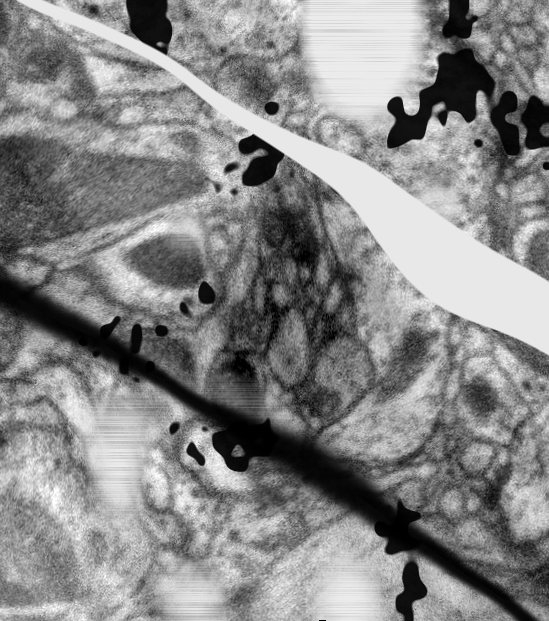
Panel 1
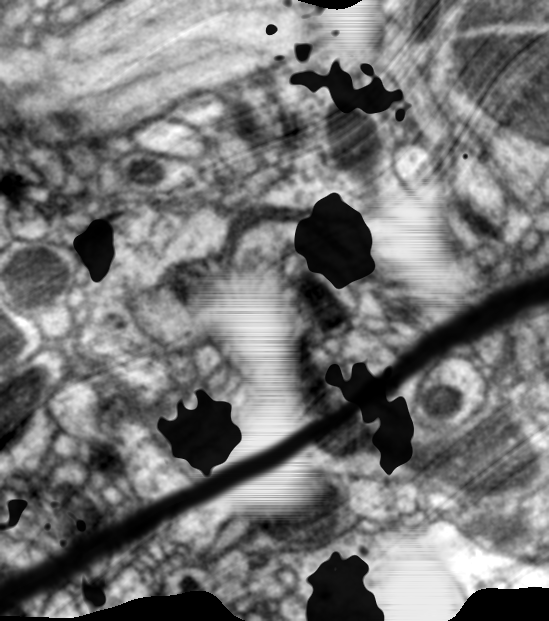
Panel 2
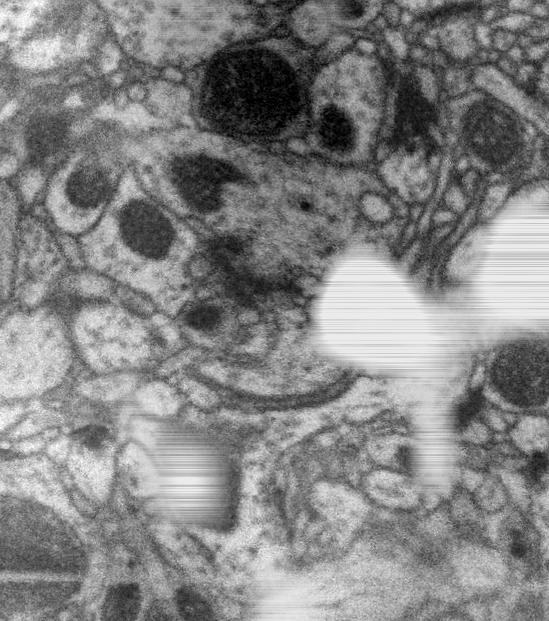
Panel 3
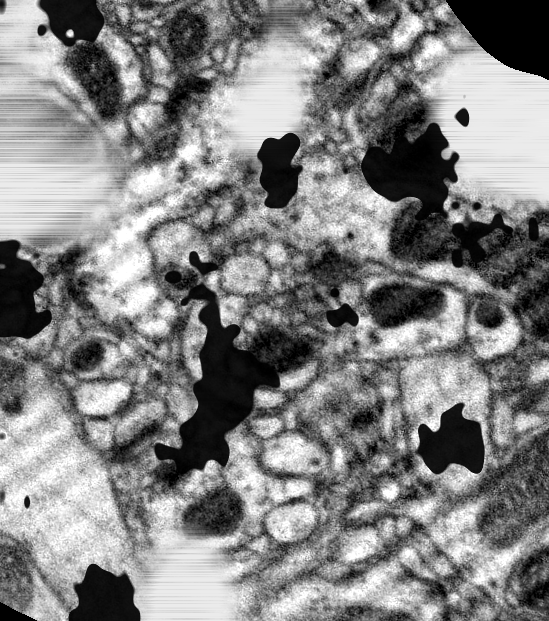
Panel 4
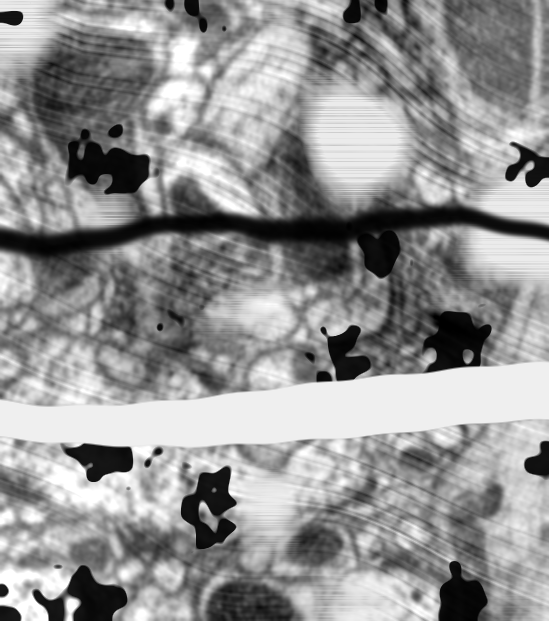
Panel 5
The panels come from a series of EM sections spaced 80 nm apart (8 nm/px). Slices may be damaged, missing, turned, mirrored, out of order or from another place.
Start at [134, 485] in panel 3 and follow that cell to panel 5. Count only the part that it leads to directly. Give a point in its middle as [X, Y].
[435, 188]

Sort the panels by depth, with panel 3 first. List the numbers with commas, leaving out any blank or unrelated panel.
3, 2, 4, 5, 1

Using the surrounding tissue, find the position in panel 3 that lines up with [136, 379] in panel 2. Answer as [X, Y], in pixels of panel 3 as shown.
[435, 277]

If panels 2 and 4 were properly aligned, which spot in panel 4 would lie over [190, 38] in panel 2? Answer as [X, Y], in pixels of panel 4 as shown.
[60, 500]

